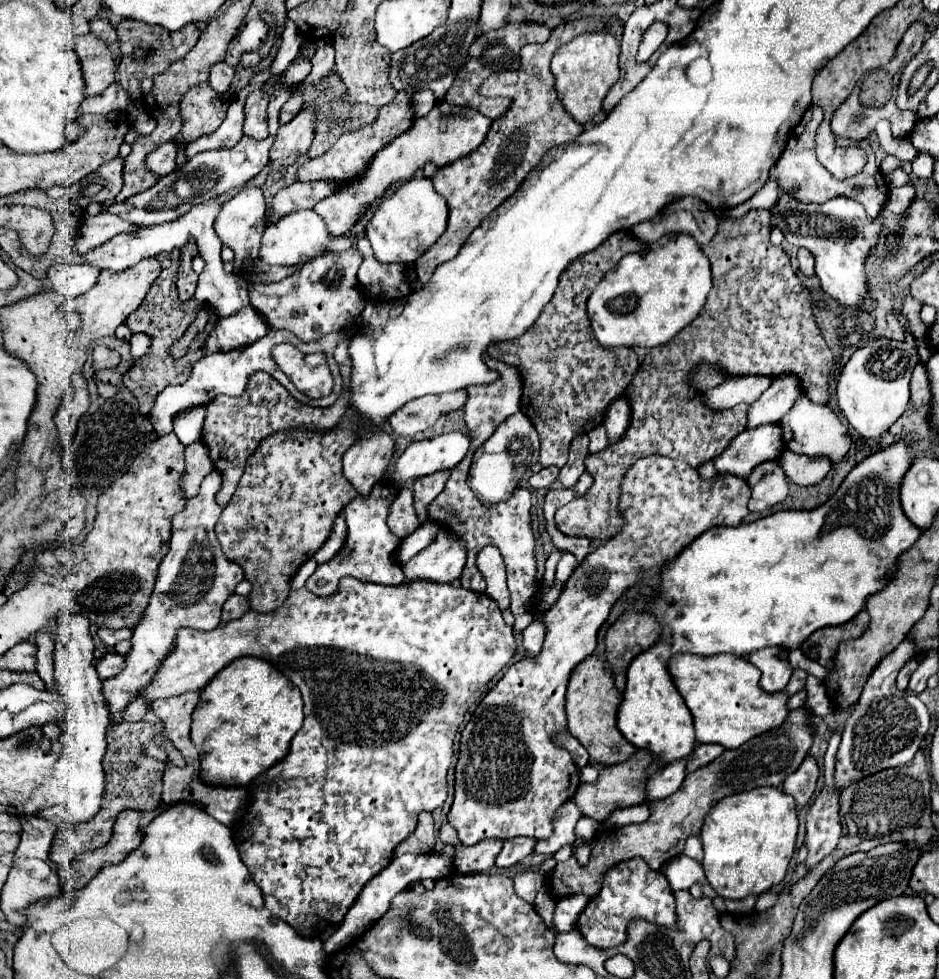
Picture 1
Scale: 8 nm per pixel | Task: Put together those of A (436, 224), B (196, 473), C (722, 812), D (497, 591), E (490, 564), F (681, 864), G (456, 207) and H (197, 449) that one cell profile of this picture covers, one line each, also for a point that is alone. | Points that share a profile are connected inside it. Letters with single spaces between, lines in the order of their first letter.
A
B H
C
D E
F
G

